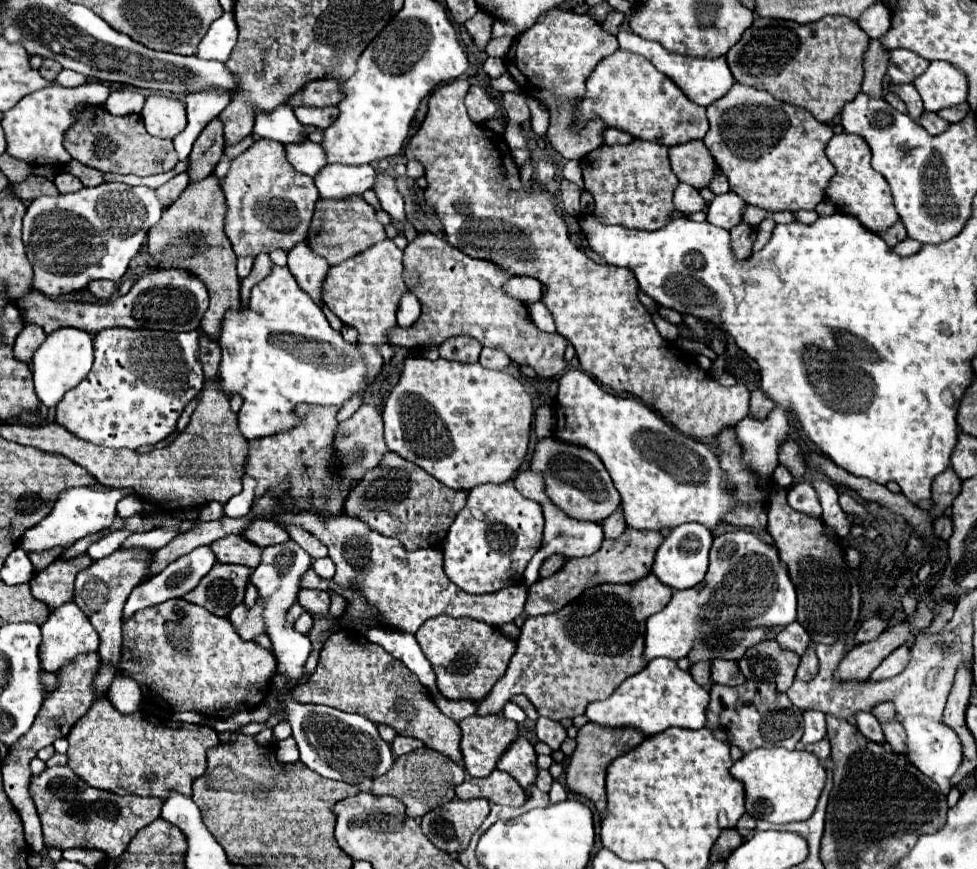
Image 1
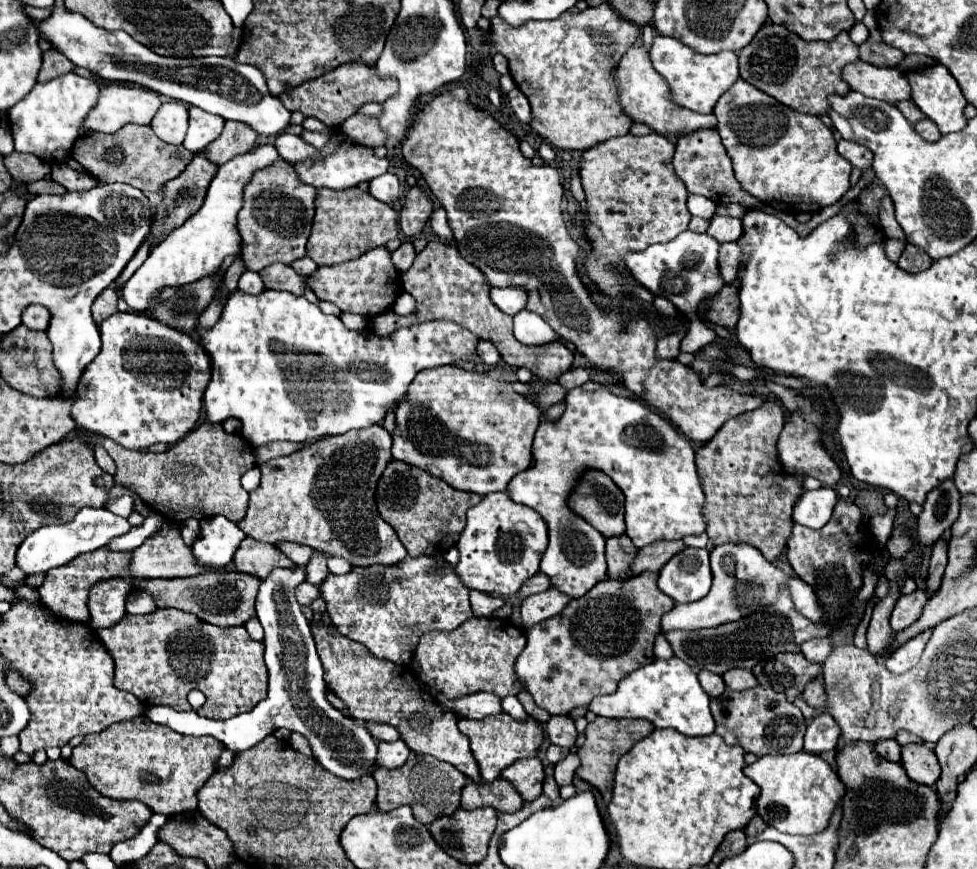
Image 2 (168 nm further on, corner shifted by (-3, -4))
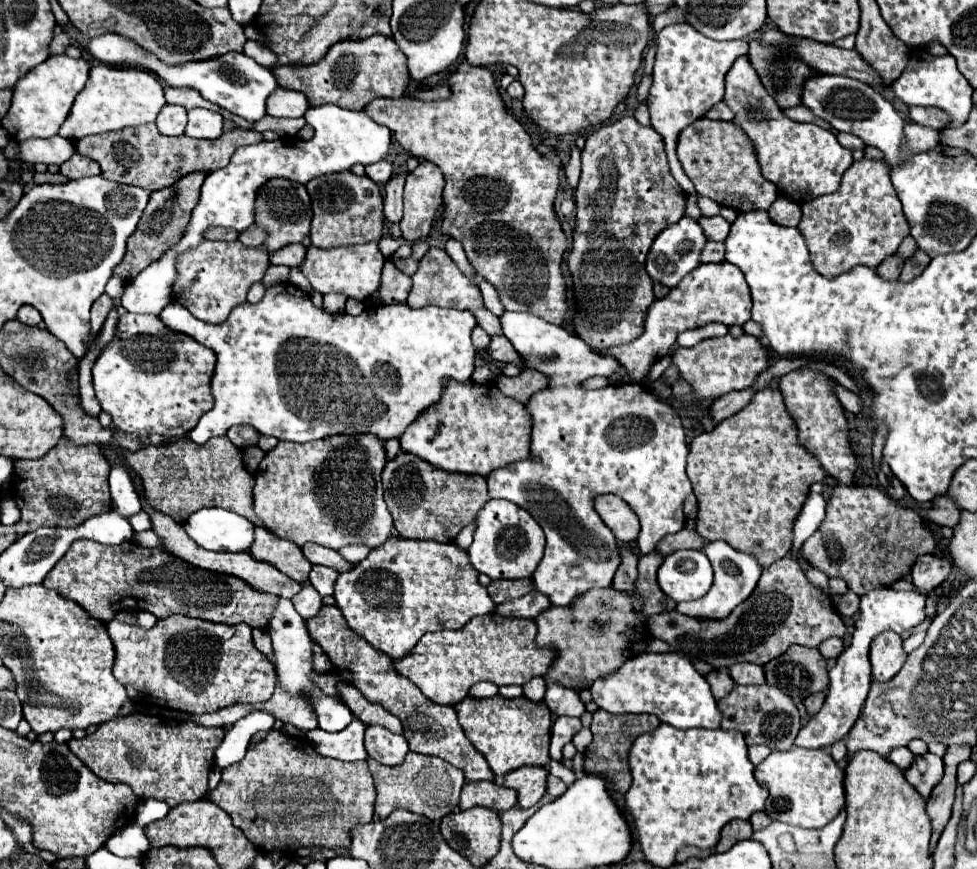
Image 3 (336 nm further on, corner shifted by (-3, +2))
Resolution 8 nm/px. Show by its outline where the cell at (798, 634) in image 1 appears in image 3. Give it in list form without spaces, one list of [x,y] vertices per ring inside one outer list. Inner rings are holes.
[[[827,639],[827,641],[823,641],[821,645],[819,645],[819,651],[821,651],[821,655],[823,657],[839,657],[841,653],[843,653],[843,641],[841,639]]]

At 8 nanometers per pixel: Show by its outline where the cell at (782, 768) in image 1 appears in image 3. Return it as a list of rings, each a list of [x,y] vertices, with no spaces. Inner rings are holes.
[[[793,747],[789,751],[773,751],[761,765],[755,767],[757,781],[769,789],[765,813],[771,819],[797,827],[825,827],[845,805],[845,771],[833,761],[825,749]]]

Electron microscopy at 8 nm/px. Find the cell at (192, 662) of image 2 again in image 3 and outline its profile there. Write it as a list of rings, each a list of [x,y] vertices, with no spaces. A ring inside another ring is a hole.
[[[173,615],[167,619],[159,619],[153,629],[141,629],[121,621],[109,621],[107,631],[115,645],[113,675],[119,683],[123,683],[131,701],[199,715],[219,711],[235,703],[267,701],[273,695],[277,679],[275,667],[255,649],[251,627],[245,623],[217,625],[209,621],[191,619],[185,615]]]

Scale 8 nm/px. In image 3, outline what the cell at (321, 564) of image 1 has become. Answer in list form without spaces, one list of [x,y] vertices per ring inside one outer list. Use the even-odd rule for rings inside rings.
[[[349,545],[349,547],[343,547],[339,553],[351,563],[359,563],[371,553],[371,549],[365,549],[365,545]]]

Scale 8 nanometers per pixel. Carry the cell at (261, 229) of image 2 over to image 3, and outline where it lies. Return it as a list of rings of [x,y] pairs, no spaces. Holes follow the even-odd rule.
[[[273,179],[265,187],[257,191],[257,217],[255,223],[269,231],[269,239],[265,239],[267,251],[281,249],[289,243],[305,243],[311,229],[311,201],[307,189],[303,185],[291,183],[287,179]],[[295,219],[295,223],[291,221]]]

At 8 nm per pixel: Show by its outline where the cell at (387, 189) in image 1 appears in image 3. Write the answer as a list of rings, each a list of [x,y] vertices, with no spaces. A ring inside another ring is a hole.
[[[377,161],[377,163],[367,165],[367,167],[365,167],[365,173],[367,173],[367,177],[373,179],[375,183],[385,185],[385,183],[391,179],[391,175],[393,175],[393,167],[391,167],[389,161]]]

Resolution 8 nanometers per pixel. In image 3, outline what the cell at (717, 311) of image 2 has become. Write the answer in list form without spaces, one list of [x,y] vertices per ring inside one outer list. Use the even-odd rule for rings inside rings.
[[[727,261],[705,263],[693,269],[691,273],[687,273],[679,285],[669,289],[669,293],[663,299],[653,301],[653,305],[647,311],[645,333],[639,339],[627,345],[601,351],[601,355],[617,357],[619,363],[627,369],[629,379],[643,383],[653,363],[671,353],[675,339],[681,331],[697,329],[707,323],[723,323],[727,327],[743,325],[749,319],[751,319],[751,293],[741,269],[737,269],[737,265],[727,263]]]

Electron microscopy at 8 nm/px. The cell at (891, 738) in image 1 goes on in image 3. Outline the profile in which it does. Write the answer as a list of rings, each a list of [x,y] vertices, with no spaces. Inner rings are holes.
[[[933,753],[915,757],[911,769],[905,771],[905,779],[917,789],[917,793],[923,799],[931,795],[931,789],[941,781],[941,777],[943,777],[943,759]]]

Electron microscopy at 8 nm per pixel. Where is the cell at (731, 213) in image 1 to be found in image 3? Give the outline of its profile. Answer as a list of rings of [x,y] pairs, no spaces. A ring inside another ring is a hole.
[[[721,215],[701,217],[699,225],[701,225],[701,229],[709,241],[725,241],[729,235],[729,229],[731,229],[731,225]]]

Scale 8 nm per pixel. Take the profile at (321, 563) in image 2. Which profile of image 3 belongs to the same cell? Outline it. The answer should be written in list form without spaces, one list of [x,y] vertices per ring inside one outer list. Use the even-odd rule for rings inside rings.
[[[313,565],[309,575],[309,585],[313,585],[321,597],[327,597],[327,595],[333,595],[333,585],[337,577],[339,573],[335,569],[325,565]]]

